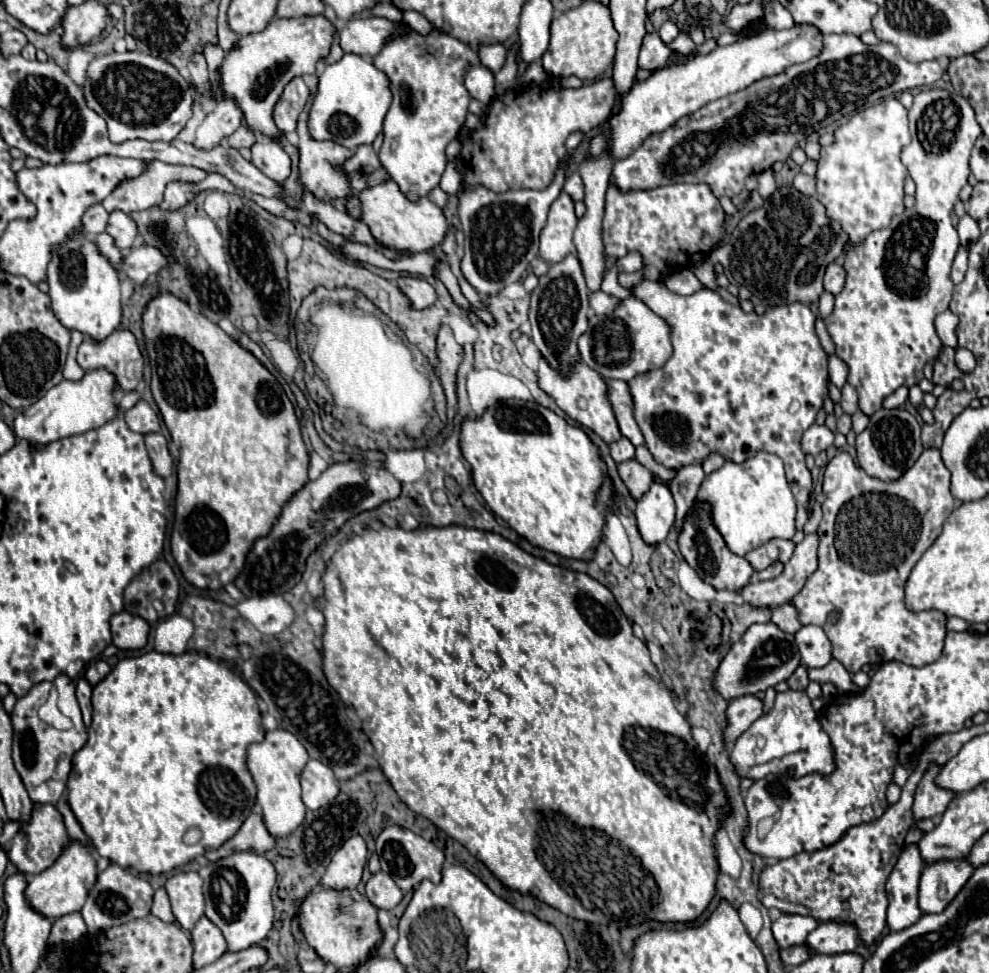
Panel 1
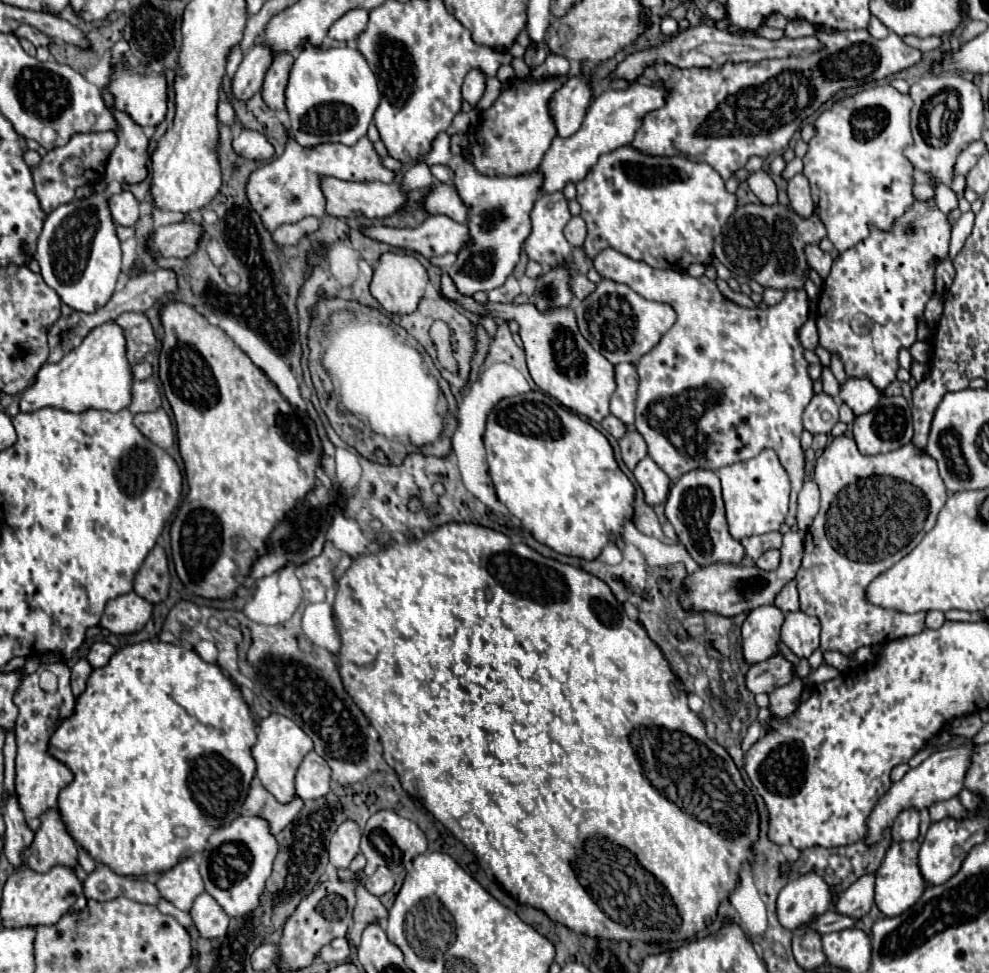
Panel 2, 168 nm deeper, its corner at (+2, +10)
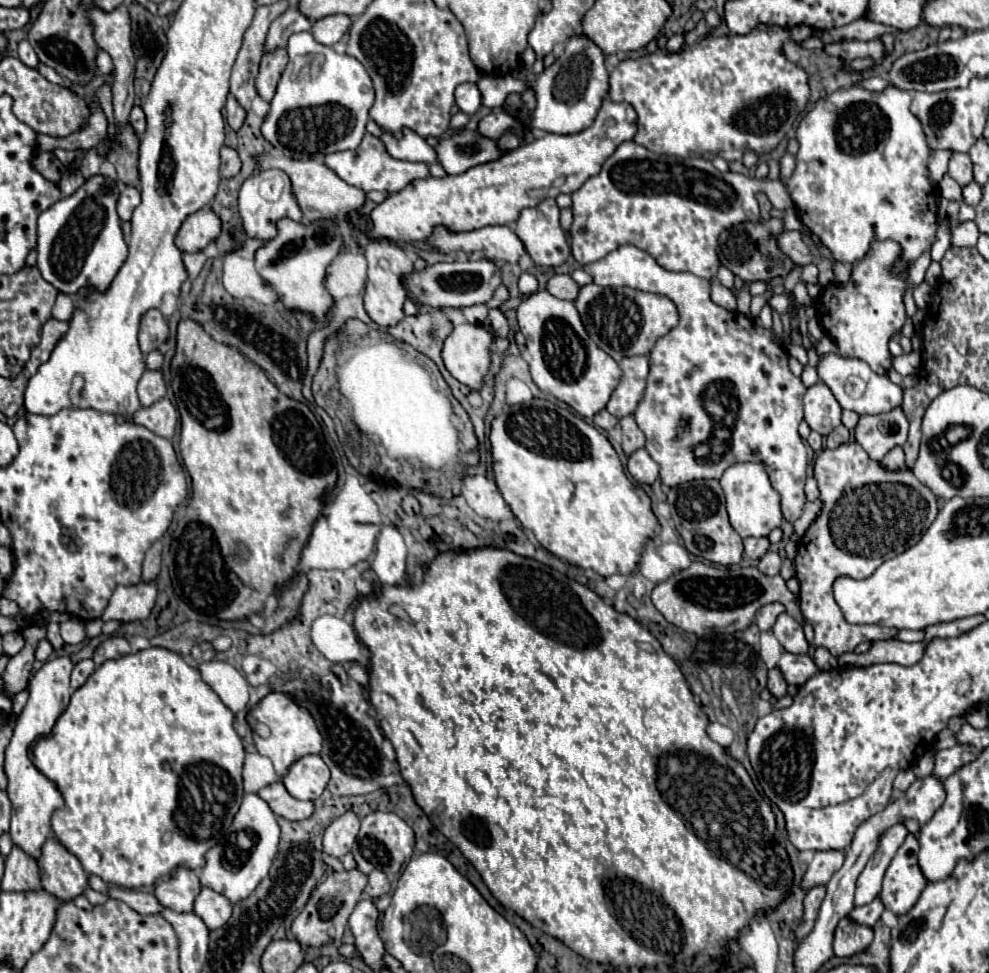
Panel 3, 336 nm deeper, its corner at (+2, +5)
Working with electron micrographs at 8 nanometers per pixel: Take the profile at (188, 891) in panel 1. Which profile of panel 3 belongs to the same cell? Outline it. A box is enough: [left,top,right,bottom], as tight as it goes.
[155,867,201,913]

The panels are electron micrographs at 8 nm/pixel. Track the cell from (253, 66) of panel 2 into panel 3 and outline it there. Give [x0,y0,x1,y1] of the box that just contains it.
[265,9,313,53]

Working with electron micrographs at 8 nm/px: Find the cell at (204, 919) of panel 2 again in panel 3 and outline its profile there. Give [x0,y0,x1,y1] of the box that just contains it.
[193,887,231,931]

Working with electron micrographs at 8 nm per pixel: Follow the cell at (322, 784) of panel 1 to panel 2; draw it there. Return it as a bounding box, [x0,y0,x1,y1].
[295,752,331,800]

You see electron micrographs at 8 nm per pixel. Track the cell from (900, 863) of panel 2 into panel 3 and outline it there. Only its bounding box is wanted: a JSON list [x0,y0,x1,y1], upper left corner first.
[879,833,927,917]

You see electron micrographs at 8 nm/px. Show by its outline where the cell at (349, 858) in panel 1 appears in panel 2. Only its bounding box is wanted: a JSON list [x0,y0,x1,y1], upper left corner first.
[329,820,361,868]

